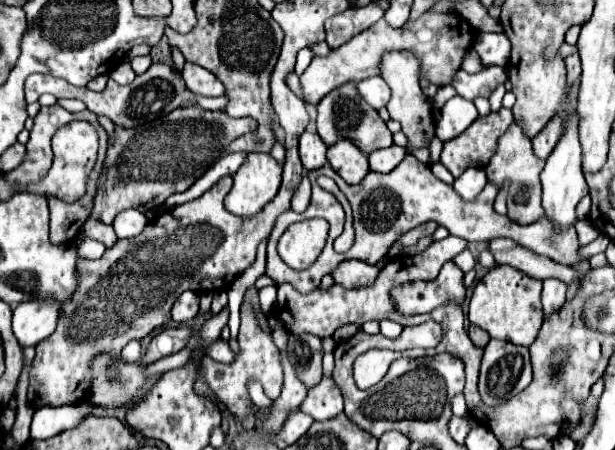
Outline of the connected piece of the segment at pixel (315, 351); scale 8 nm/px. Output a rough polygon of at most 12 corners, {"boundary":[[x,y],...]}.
{"boundary":[[290,334],[288,358],[306,388],[322,380],[322,340]]}

